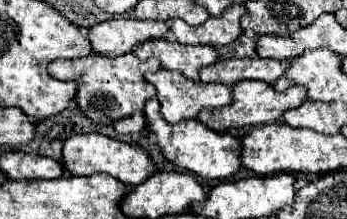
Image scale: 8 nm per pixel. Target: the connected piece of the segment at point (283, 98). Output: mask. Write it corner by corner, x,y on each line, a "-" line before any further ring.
239,81
233,85
233,101
225,107
207,107
199,113
199,121
203,121
207,127
215,129
215,131
229,131
229,129
237,129
237,127
247,127
247,125
265,125
265,123
275,123
283,117
283,113
287,109
299,107
303,105
303,101
307,101
307,89
305,87
289,87
285,91
275,91
269,83
265,81

